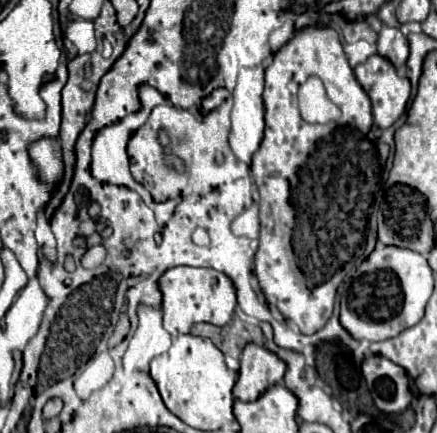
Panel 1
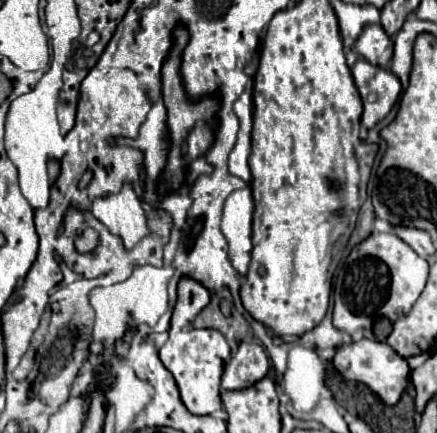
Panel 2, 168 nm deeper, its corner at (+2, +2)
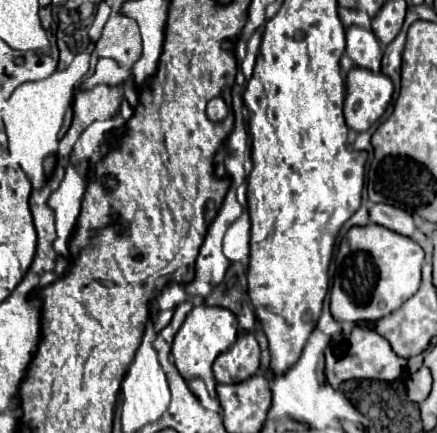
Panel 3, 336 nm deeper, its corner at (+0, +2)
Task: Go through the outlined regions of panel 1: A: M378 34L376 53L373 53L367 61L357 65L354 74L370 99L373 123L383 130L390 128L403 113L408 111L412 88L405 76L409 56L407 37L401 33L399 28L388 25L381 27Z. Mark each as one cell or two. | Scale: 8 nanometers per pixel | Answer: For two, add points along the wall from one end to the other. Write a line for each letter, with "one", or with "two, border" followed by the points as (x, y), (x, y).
A: two, border (375, 53), (382, 55), (395, 68), (399, 76), (404, 76)

